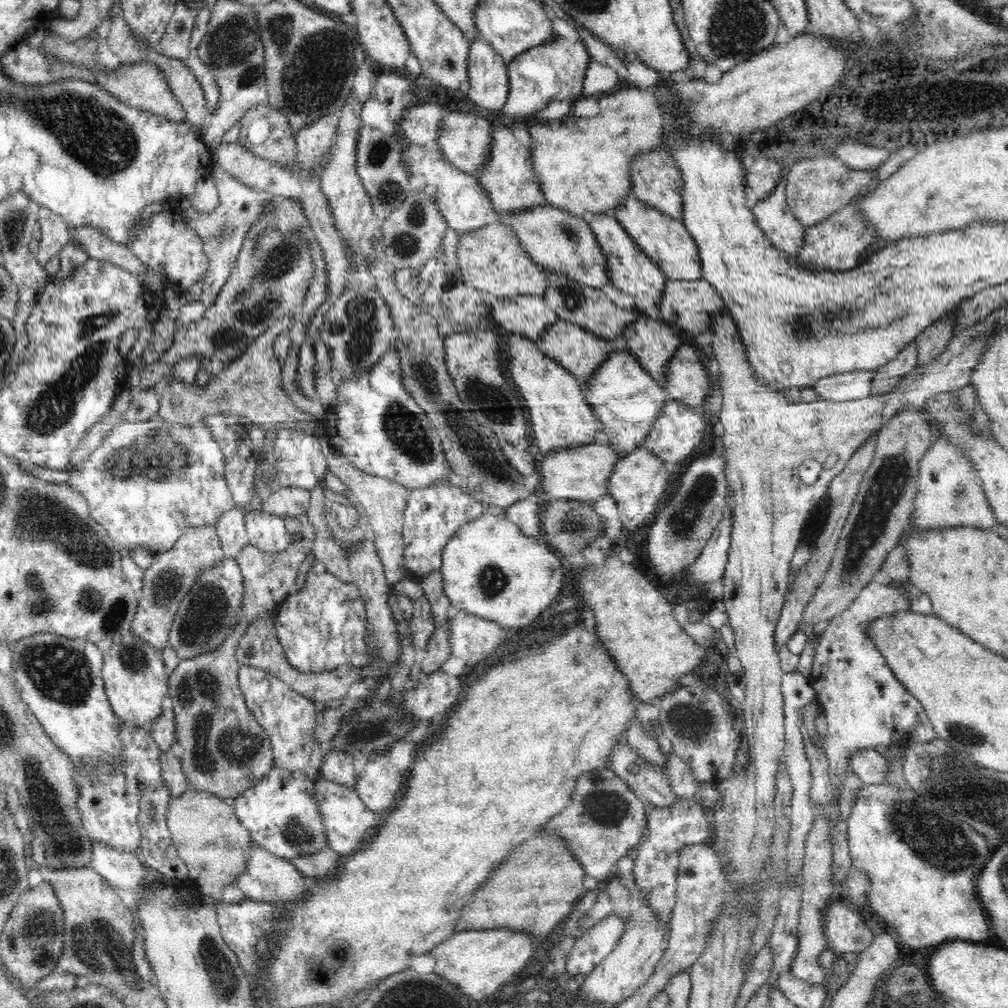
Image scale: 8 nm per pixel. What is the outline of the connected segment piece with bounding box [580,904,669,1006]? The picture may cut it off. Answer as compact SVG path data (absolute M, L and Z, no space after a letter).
M644 904L637 913L632 913L614 950L580 984L583 995L588 995L585 1003L606 1003L616 1006L626 998L632 997L648 982L659 960L662 960L669 944L669 937L666 936L669 934L668 926L669 923L658 921L658 915L650 905Z

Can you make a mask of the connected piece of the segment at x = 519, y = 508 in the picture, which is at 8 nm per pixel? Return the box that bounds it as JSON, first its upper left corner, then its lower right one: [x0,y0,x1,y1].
[502,498,543,543]

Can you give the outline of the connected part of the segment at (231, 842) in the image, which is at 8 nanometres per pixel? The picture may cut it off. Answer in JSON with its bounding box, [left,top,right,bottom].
[166,790,253,902]

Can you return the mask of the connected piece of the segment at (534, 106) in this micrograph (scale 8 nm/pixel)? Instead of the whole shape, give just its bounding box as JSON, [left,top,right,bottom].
[503,36,590,123]

